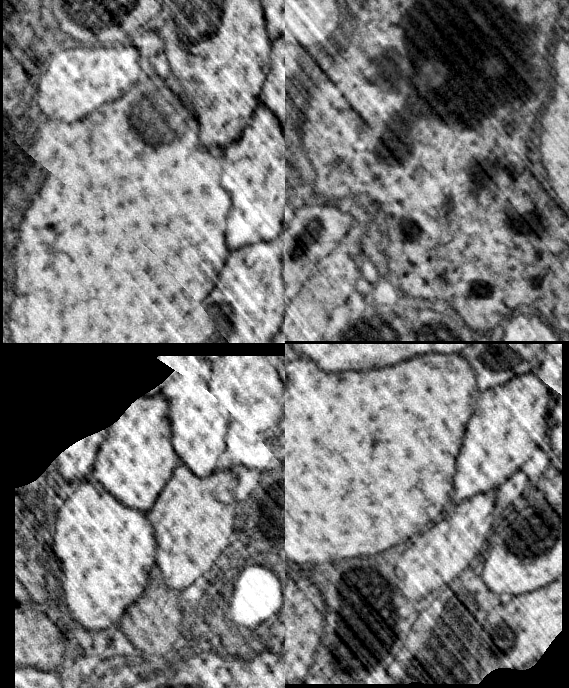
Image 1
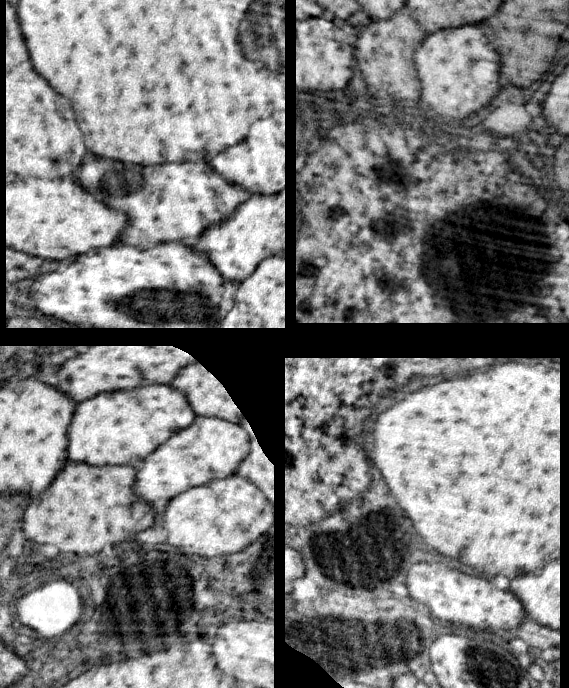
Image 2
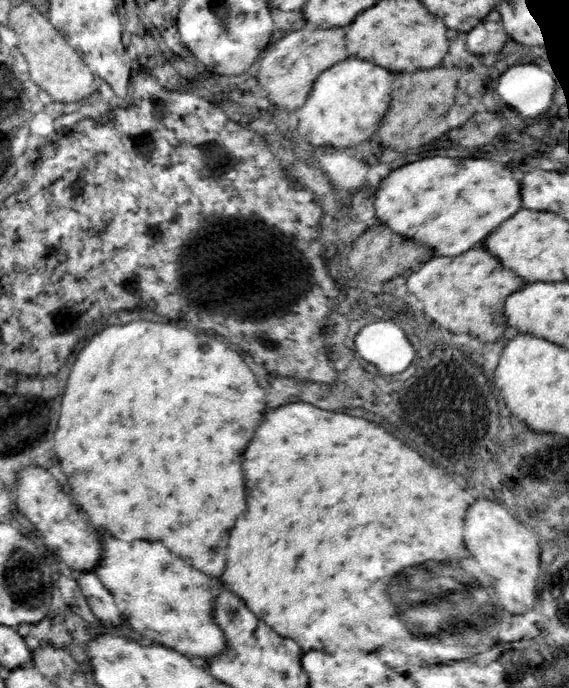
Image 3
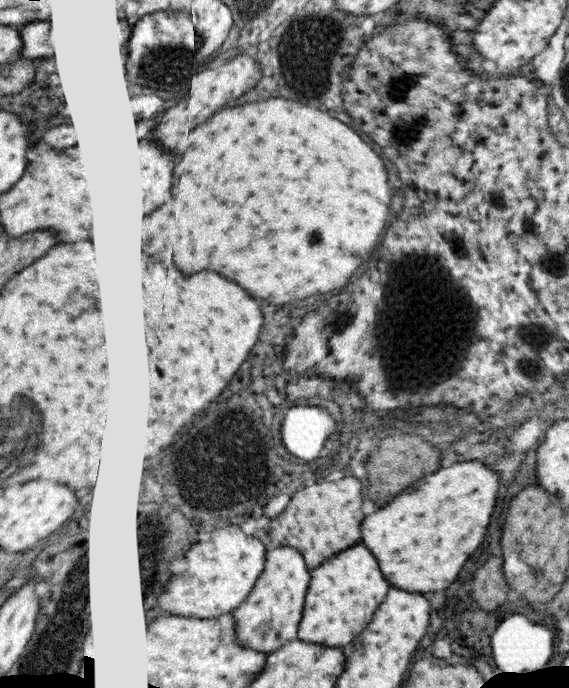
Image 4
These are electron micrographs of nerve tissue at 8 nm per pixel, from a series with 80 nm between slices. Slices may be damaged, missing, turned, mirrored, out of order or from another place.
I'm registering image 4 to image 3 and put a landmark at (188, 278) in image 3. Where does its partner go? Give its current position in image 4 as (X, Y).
(423, 264)

